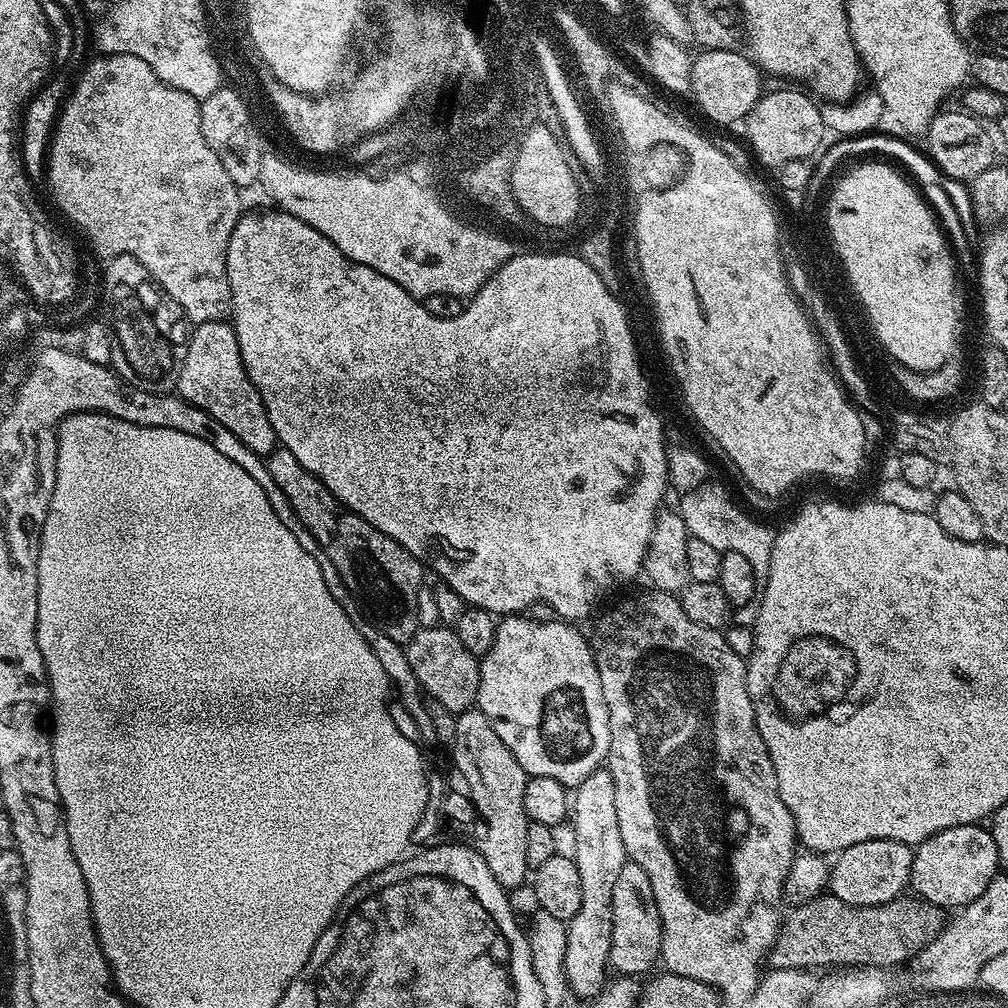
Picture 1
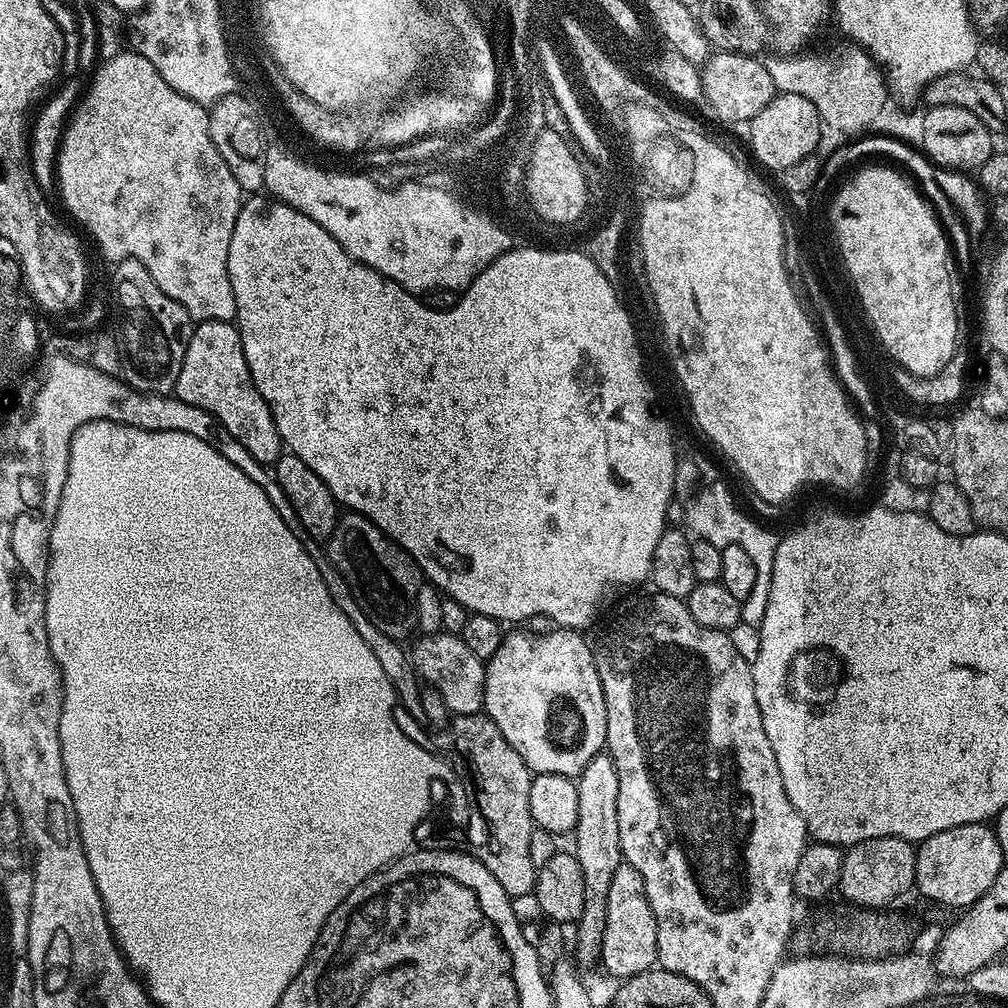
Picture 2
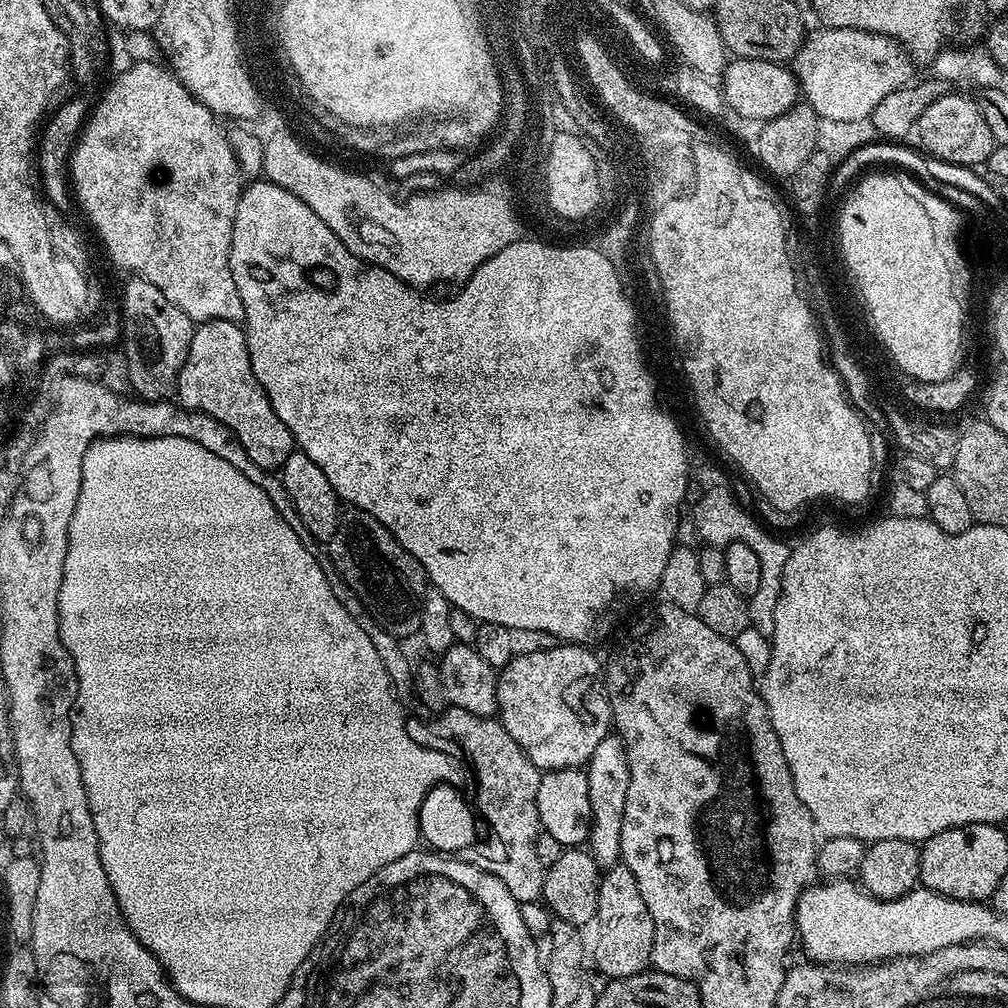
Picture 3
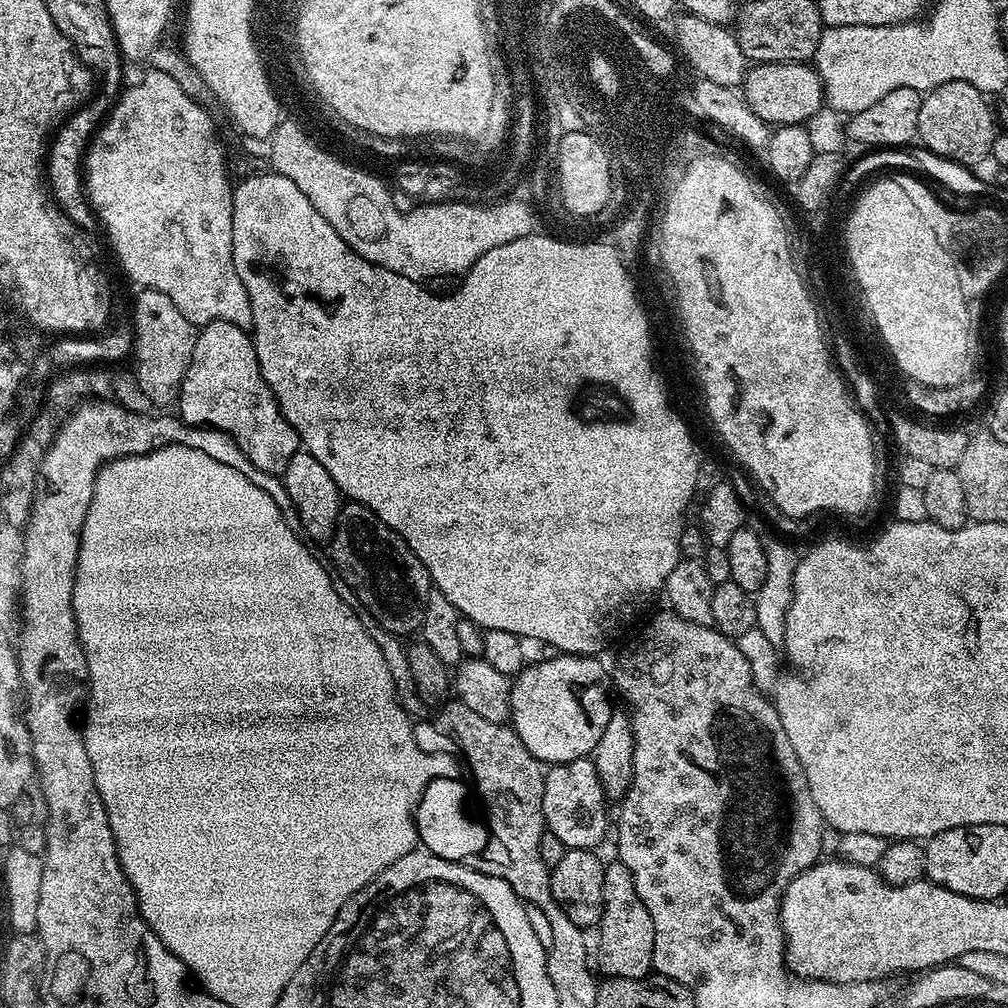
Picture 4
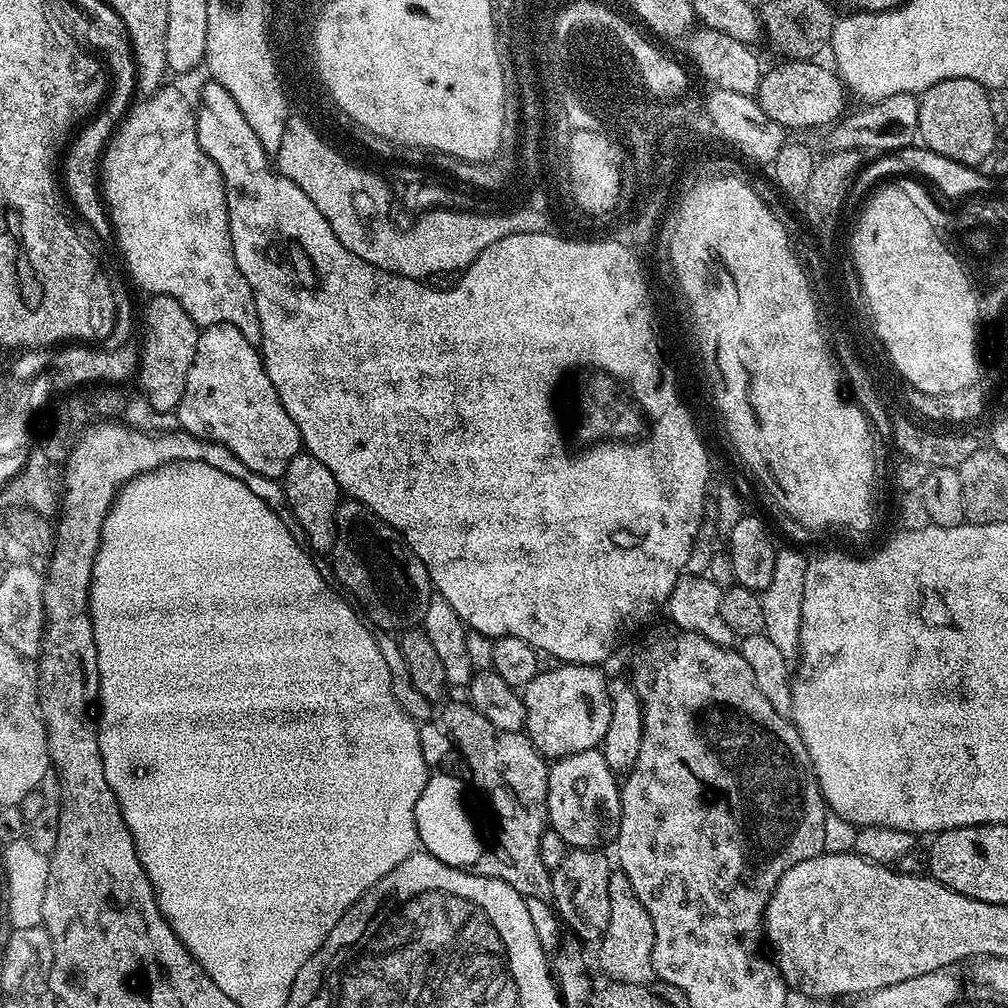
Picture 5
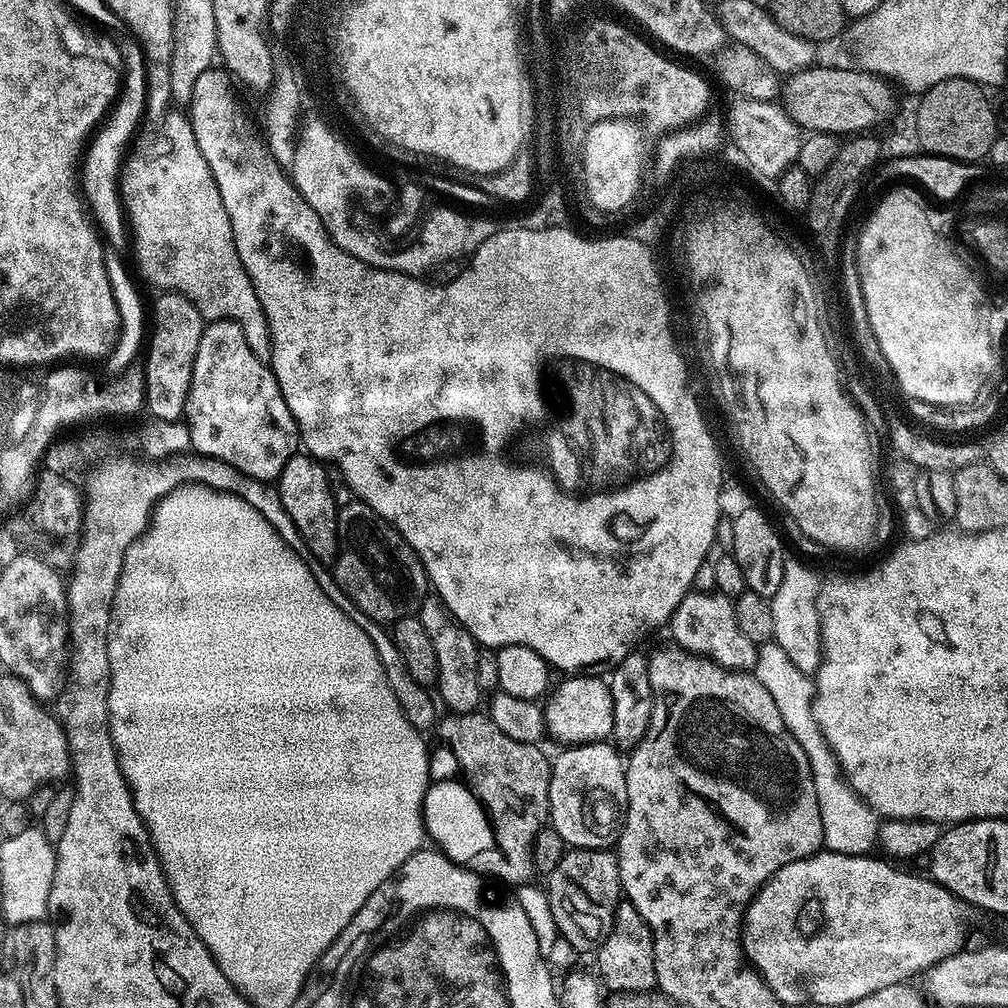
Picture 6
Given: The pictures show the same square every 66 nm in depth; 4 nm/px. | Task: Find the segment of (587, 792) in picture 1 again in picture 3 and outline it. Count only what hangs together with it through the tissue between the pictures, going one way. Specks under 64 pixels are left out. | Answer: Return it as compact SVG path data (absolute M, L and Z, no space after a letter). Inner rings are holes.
M609 734L594 746L586 765L588 785L590 786L590 810L592 811L592 829L586 841L596 863L611 866L620 860L622 842L622 814L626 810L626 790L630 786L630 772L624 743L619 736Z

